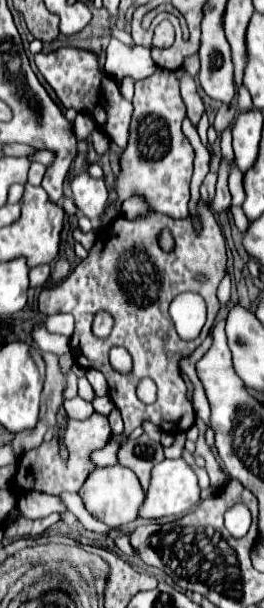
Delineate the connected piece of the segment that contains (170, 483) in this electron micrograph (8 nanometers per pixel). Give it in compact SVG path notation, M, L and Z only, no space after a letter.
M163 460L159 464L155 464L155 468L151 470L151 486L145 492L145 500L143 500L143 508L139 510L139 516L145 520L159 520L159 518L181 518L187 512L191 512L191 508L199 502L199 484L197 484L197 476L195 472L181 460Z

